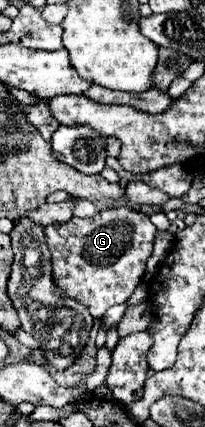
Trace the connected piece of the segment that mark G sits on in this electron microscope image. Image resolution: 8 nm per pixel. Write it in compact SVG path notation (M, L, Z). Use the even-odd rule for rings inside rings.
M113 208L91 218L69 218L63 224L45 226L55 286L65 296L87 306L93 320L101 320L111 306L123 304L141 282L145 262L153 252L155 232L157 228L149 216L129 212L127 208Z

